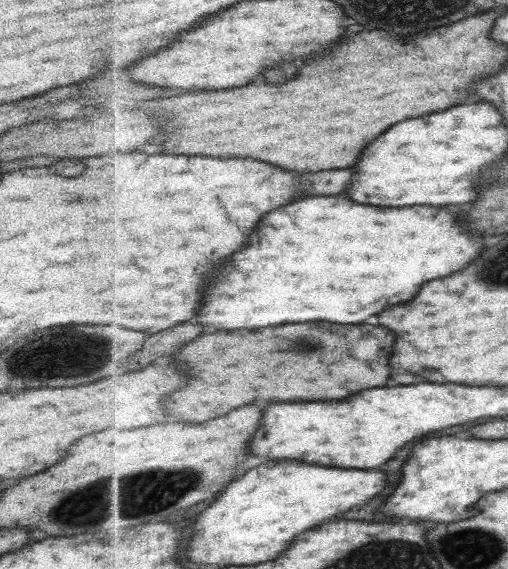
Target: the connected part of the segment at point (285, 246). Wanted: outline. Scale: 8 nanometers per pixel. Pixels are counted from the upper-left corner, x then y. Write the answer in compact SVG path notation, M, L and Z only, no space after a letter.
M308 197L302 201L296 201L292 205L280 207L276 211L272 211L270 215L266 215L266 219L262 219L262 223L258 225L256 233L250 237L250 241L246 243L246 249L236 253L228 263L226 263L226 275L222 271L222 275L208 287L208 305L206 305L206 297L204 297L204 307L200 309L200 323L210 325L210 327L220 327L220 329L258 329L258 327L270 327L270 325L284 325L284 323L308 323L308 321L332 321L332 323L364 323L370 315L378 315L382 311L386 311L388 307L412 301L424 283L434 281L434 279L444 279L452 273L462 271L466 265L470 265L478 255L484 253L484 245L482 239L464 229L464 223L460 223L458 213L446 209L446 207L426 207L426 205L418 205L418 207L392 207L386 209L384 207L372 207L372 205L362 205L362 203L354 203L354 200L346 197Z

